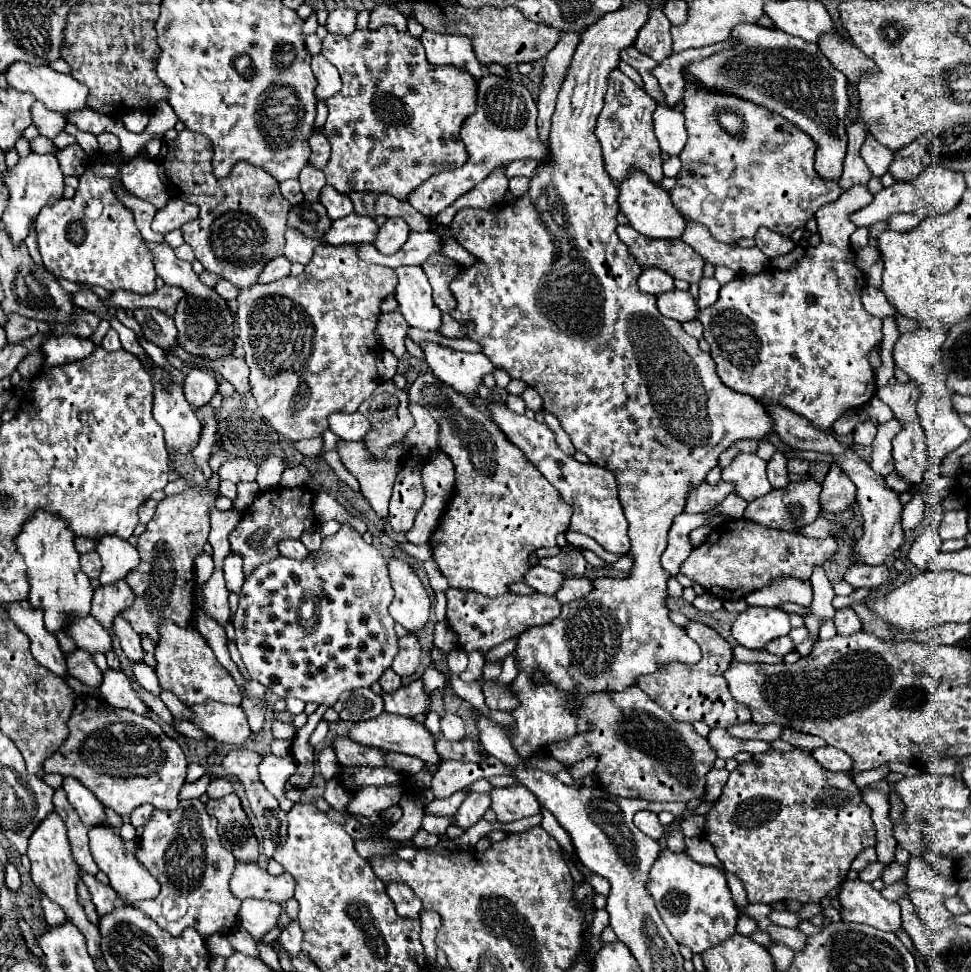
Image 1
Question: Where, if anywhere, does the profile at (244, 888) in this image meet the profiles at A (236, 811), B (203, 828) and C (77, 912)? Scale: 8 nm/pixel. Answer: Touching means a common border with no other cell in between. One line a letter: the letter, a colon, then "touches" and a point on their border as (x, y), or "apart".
A: touches (246, 861)
B: touches (229, 884)
C: apart

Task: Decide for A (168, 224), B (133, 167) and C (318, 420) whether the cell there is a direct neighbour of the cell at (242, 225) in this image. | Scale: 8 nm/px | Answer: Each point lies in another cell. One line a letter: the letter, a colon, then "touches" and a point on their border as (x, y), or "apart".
A: touches (187, 203)
B: touches (161, 179)
C: touches (248, 287)

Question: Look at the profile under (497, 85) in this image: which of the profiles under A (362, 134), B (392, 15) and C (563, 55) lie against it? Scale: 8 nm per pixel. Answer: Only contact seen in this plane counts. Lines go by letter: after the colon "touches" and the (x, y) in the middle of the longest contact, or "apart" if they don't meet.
A: touches (460, 140)
B: apart
C: touches (537, 126)

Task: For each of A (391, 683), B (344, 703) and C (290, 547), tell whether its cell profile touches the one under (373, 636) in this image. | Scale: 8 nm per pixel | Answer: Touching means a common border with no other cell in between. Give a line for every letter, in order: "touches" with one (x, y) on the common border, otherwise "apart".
A: touches (383, 673)
B: touches (350, 690)
C: touches (293, 558)

